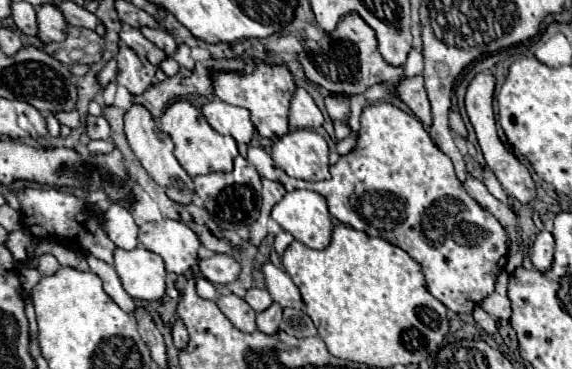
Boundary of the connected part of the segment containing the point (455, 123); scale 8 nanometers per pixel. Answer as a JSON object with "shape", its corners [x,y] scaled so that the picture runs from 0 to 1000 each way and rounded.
{"shape":[[[795,290],[785,301],[785,344],[788,344],[788,355],[802,360],[806,371],[816,371],[816,350],[813,350],[813,339],[806,328],[806,312],[802,312],[802,301]]]}

